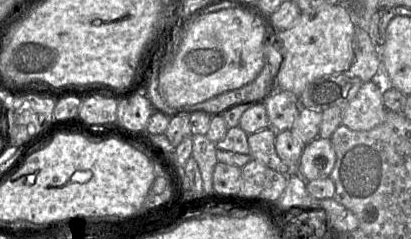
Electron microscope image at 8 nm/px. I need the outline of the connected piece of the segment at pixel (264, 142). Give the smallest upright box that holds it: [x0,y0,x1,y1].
[248,127,295,175]

